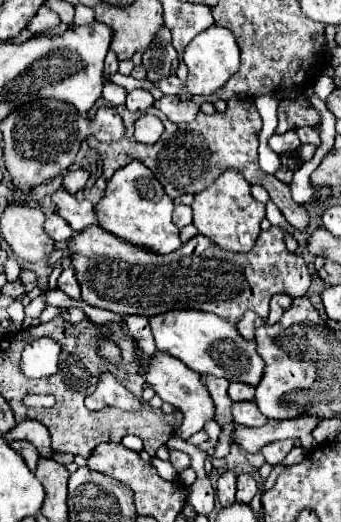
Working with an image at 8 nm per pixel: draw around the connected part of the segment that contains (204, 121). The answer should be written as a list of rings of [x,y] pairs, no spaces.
[[[236,93],[236,95],[232,95],[232,99],[228,99],[228,107],[224,113],[214,113],[214,115],[198,113],[198,117],[192,123],[172,123],[162,111],[158,111],[156,107],[150,107],[148,113],[160,117],[166,127],[162,137],[154,145],[142,145],[142,143],[134,141],[132,133],[134,133],[134,121],[138,119],[136,113],[130,113],[126,109],[126,105],[120,105],[116,109],[118,109],[120,117],[124,119],[124,127],[126,127],[124,137],[116,143],[100,143],[98,139],[94,139],[94,135],[90,135],[86,139],[90,148],[96,149],[104,161],[104,177],[106,179],[110,179],[116,173],[116,169],[138,159],[144,165],[148,165],[148,169],[156,175],[156,179],[162,183],[166,195],[170,199],[178,199],[186,193],[196,195],[196,193],[204,191],[220,177],[220,173],[224,173],[228,169],[236,169],[238,173],[244,175],[244,179],[250,185],[258,183],[270,193],[270,199],[278,205],[278,209],[282,211],[282,215],[286,217],[286,221],[292,227],[296,227],[296,229],[308,227],[308,213],[302,205],[292,201],[288,185],[282,183],[280,179],[276,179],[276,175],[264,173],[258,165],[258,135],[262,131],[262,117],[256,111],[252,101],[240,99],[240,95]]]

